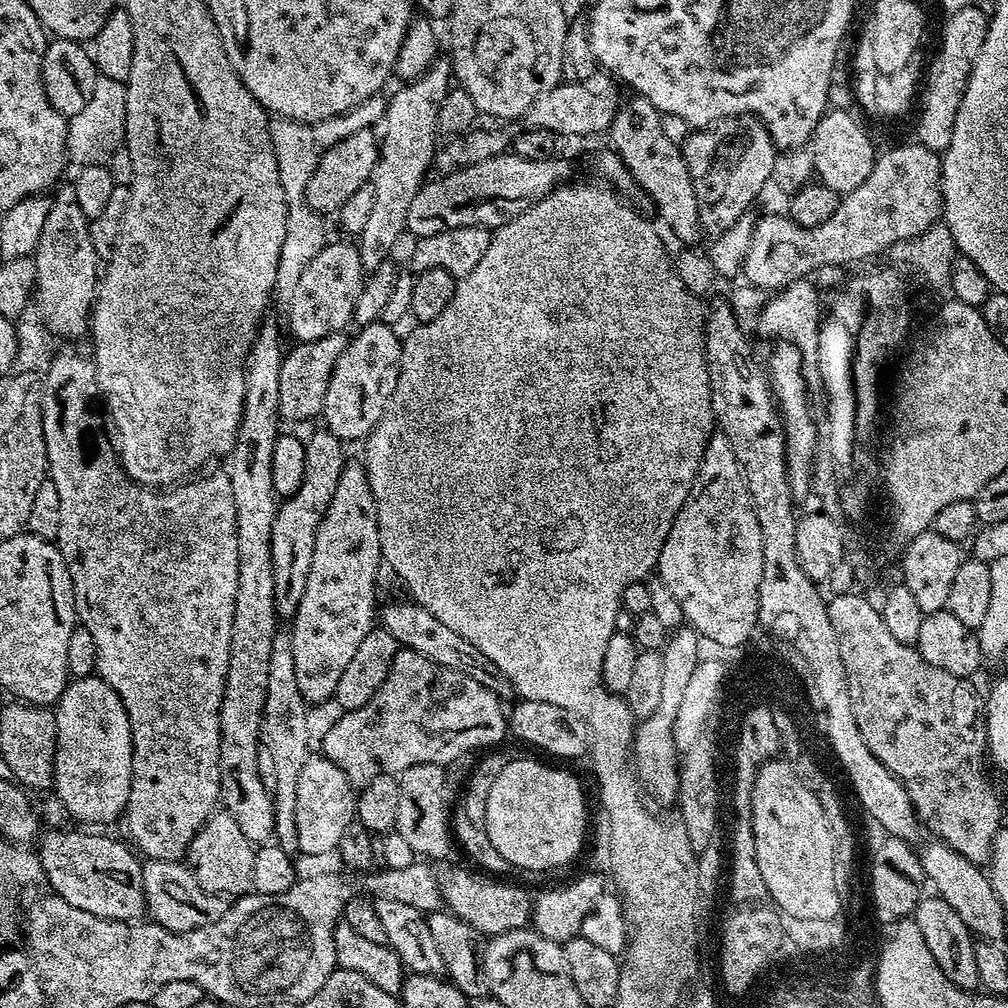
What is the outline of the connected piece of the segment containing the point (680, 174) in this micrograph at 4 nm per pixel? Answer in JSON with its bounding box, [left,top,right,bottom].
[606,94,702,246]

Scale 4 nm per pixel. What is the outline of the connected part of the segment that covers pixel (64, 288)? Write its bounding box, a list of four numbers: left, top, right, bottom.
[34,186,102,342]

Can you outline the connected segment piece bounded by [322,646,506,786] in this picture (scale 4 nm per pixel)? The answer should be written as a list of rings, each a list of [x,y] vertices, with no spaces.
[[[397,647],[392,668],[373,697],[364,706],[349,712],[341,711],[340,717],[325,730],[323,755],[344,771],[354,786],[363,786],[379,772],[399,774],[415,764],[448,766],[463,752],[499,745],[496,743],[503,738],[504,732],[506,736],[506,708],[483,683],[487,684],[471,671],[451,664],[439,664],[413,648]]]

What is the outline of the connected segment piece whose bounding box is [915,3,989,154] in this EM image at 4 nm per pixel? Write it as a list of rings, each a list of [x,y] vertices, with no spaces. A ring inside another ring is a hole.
[[[975,3],[962,6],[962,10],[954,10],[943,17],[945,20],[940,28],[940,49],[937,50],[932,65],[927,65],[926,75],[922,80],[922,95],[918,100],[920,113],[916,116],[915,139],[932,152],[942,154],[946,146],[950,146],[954,118],[958,114],[958,106],[970,78],[974,58],[978,58],[978,50],[982,50],[982,42],[986,42],[988,17],[982,14],[982,10]]]

